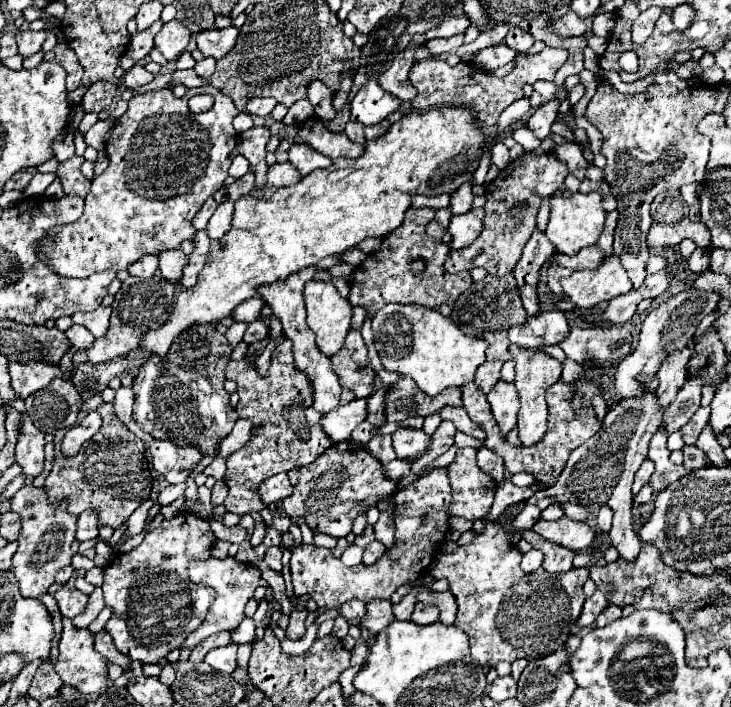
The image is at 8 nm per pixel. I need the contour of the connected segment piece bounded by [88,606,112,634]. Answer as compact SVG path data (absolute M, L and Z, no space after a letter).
M104 607L103 610L99 613L98 617L88 626L88 629L92 631L92 633L96 634L103 630L105 624L108 619L110 619L112 615L112 610L109 607Z

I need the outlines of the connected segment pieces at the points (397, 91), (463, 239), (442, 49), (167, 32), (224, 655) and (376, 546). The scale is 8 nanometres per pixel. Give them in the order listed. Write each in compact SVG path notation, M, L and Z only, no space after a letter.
M412 45L406 51L402 51L400 55L396 55L392 67L378 79L380 85L384 87L384 91L392 93L394 97L402 99L402 101L412 101L416 97L416 89L412 87L408 73L416 61L416 49L420 45Z
M472 209L464 215L454 215L450 221L450 235L452 235L452 249L462 249L468 247L470 243L476 241L476 237L482 231L482 209Z
M458 33L458 35L448 37L448 39L432 39L432 41L426 43L426 49L428 49L430 53L434 53L434 55L438 55L438 53L448 53L448 51L452 51L452 49L456 49L456 47L462 45L462 35L464 35L464 33Z
M170 21L164 23L162 31L156 35L156 49L168 59L168 61L176 61L186 45L190 41L190 31L180 23L180 21Z
M230 643L226 647L220 647L220 649L212 649L206 655L206 663L212 665L220 673L232 673L238 667L236 651L238 651L238 645L234 645L234 643Z
M372 541L372 543L364 549L364 559L362 559L362 563L364 563L364 565L376 563L382 555L384 555L384 545L380 545L380 541Z

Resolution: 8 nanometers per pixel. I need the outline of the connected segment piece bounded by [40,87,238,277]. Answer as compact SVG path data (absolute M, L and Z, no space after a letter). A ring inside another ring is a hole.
M216 87L188 89L184 97L174 97L172 89L162 89L130 99L128 111L116 121L106 143L110 159L108 169L92 179L92 189L86 195L86 207L78 221L56 225L48 231L48 239L40 243L40 259L44 259L60 277L88 277L100 271L120 271L136 263L144 255L158 255L166 249L178 249L182 241L192 239L194 215L204 201L214 195L228 177L230 153L236 147L236 131L232 119L238 115L234 101ZM196 93L208 93L216 99L208 113L194 115L188 111L188 99Z

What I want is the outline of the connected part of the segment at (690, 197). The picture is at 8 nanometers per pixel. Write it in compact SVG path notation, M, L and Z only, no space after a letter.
M696 183L684 185L684 187L680 187L679 191L683 200L690 205L690 219L692 219L692 221L698 221L700 217L696 217L696 211L698 211L698 201L696 201Z

